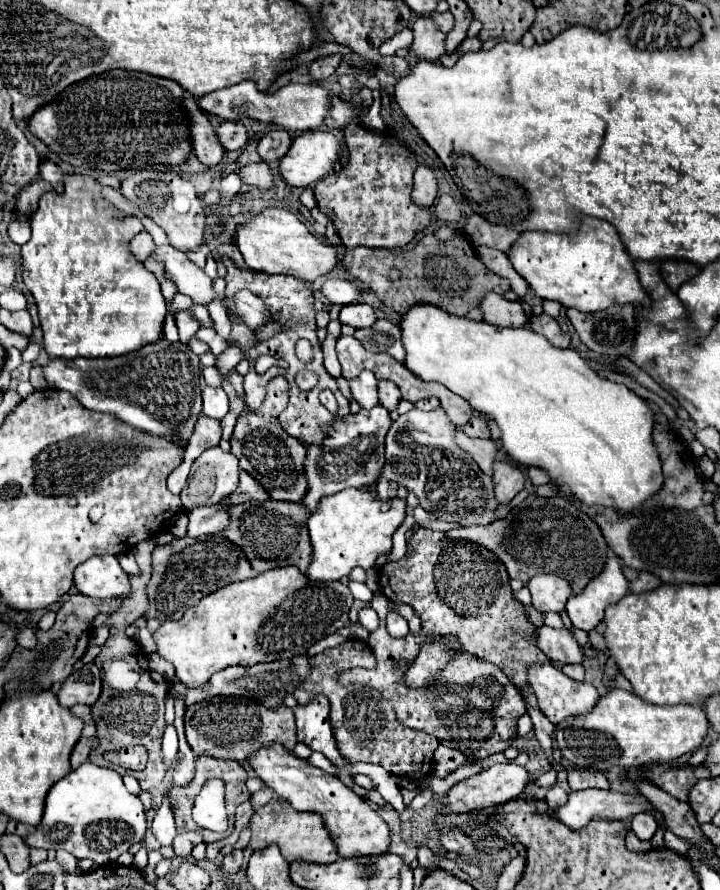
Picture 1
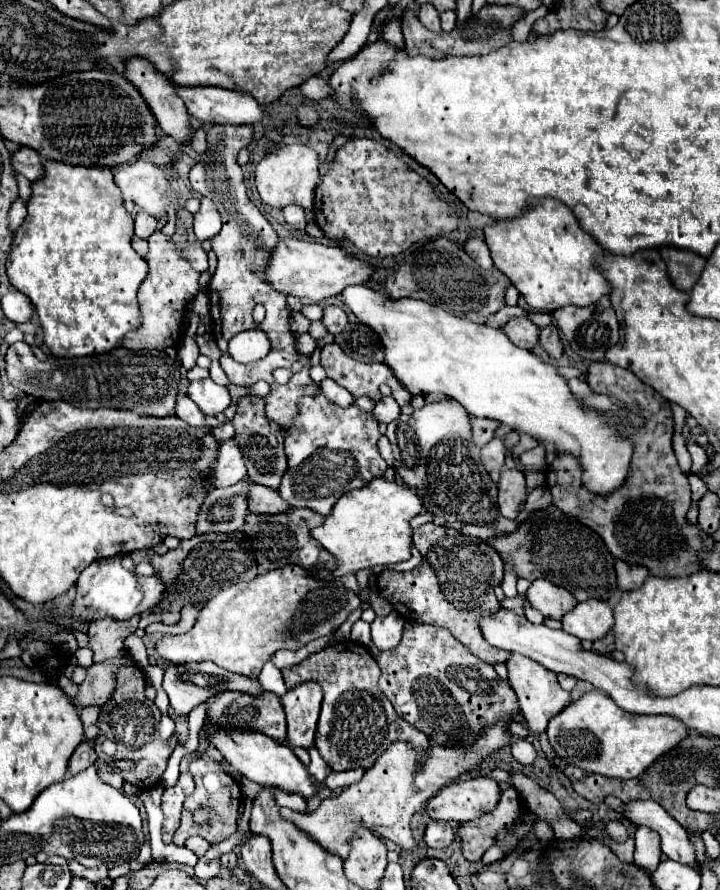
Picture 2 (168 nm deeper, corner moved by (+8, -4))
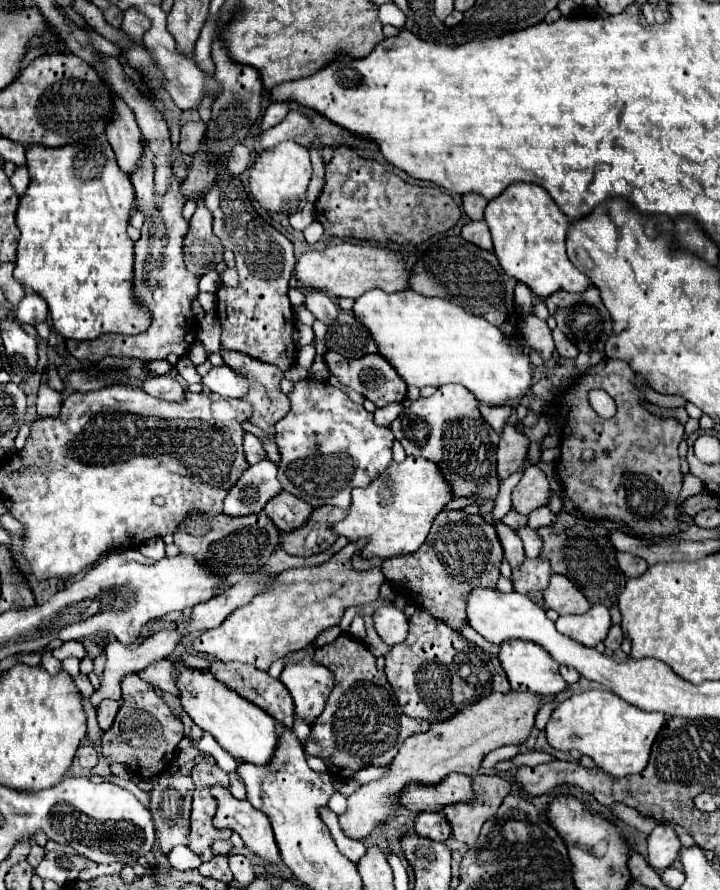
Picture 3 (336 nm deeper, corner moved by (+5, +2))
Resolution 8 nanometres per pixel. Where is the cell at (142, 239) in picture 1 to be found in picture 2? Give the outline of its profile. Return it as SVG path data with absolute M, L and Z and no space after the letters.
M143 210L135 212L135 234L139 238L149 238L157 228L157 218L153 218L151 214L145 214Z

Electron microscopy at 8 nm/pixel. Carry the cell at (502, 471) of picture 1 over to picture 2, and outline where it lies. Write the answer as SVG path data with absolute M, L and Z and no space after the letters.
M503 468L499 480L499 508L505 518L517 518L521 504L527 500L525 474L519 470Z

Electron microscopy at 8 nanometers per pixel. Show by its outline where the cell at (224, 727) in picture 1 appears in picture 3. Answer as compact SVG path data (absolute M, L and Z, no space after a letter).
M214 660L210 664L210 672L214 674L216 680L226 684L230 690L240 694L244 700L260 706L264 712L274 716L274 720L278 724L282 724L284 728L292 728L292 722L294 722L294 702L292 702L292 696L290 696L288 688L284 688L284 684L280 680L268 676L268 672L260 672L260 670L252 668L252 666L236 664L236 662L218 662L218 660Z

